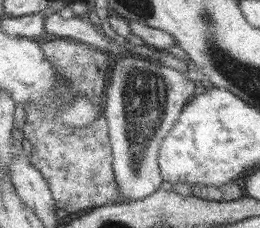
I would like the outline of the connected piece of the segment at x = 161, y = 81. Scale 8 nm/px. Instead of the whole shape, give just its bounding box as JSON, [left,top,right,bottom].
[103,55,199,201]

